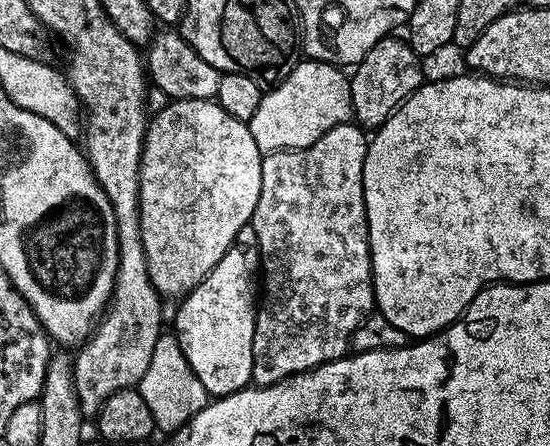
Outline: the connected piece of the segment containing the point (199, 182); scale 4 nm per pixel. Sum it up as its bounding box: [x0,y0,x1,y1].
[138,100,262,299]

